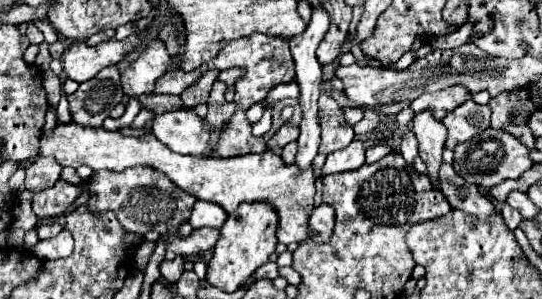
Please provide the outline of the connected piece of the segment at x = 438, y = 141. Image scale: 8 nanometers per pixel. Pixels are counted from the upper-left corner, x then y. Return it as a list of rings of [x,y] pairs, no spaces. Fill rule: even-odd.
[[[424,111],[422,115],[414,117],[412,129],[418,139],[420,157],[428,167],[428,177],[432,179],[432,185],[440,191],[438,171],[442,165],[442,151],[444,151],[444,143],[446,143],[446,127],[440,121],[436,121],[430,113]]]

